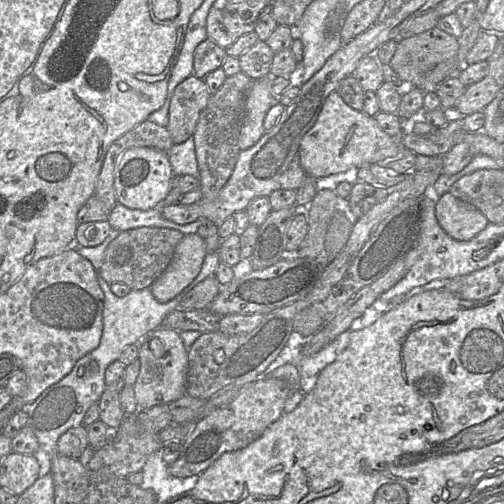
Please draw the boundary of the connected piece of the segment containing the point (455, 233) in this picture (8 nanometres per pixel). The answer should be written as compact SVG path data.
M449 192L438 198L435 215L442 229L458 241L471 240L489 223L478 209Z

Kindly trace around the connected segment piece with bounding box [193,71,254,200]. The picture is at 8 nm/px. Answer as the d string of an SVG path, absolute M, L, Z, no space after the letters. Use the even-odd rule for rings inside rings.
M242 71L227 76L219 90L210 96L207 105L200 114L193 138L199 170L201 199L214 200L234 170L241 151L238 146L238 137L245 99L253 81Z

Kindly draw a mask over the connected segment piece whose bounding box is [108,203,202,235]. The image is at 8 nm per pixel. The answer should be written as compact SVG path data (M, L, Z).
M117 203L110 212L108 222L112 229L120 232L140 227L158 227L175 229L184 235L196 233L202 220L180 225L162 216L161 208L154 208L147 211L130 209Z

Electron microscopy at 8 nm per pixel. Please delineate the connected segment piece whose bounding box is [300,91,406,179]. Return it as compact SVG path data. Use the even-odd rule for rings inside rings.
M332 91L320 114L303 136L300 144L300 165L314 179L338 173L353 173L356 169L395 158L404 148L398 137L385 133L375 117L348 106L341 96Z

